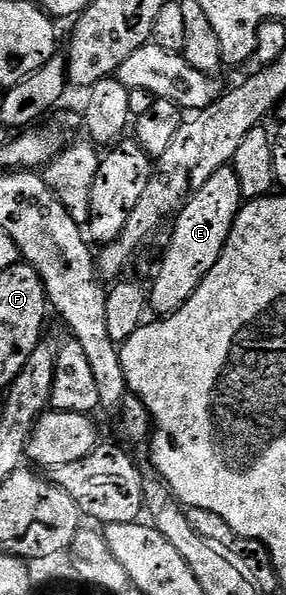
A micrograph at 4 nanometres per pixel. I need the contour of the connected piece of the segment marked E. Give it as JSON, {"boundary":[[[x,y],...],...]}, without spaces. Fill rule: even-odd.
{"boundary":[[[233,165],[221,166],[191,193],[184,209],[173,219],[174,239],[170,242],[170,251],[162,262],[162,271],[154,287],[151,285],[148,290],[148,306],[153,313],[154,310],[158,313],[155,315],[174,314],[184,308],[184,304],[188,304],[192,292],[196,292],[208,272],[216,268],[232,232],[232,224],[243,205],[240,176],[234,171]]]}

